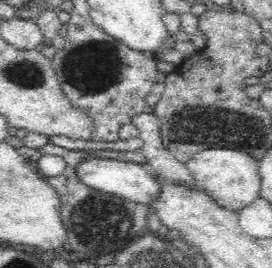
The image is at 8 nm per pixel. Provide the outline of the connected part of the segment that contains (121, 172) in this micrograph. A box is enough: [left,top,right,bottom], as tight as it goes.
[75,156,157,205]

